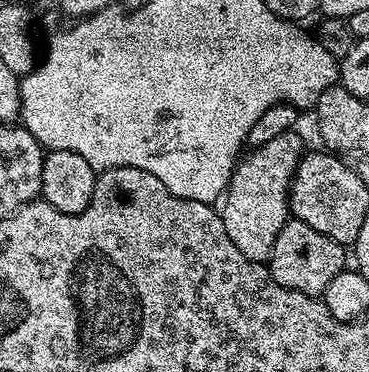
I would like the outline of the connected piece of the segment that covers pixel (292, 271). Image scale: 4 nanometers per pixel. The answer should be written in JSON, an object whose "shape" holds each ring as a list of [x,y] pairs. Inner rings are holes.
{"shape":[[[291,217],[284,224],[284,228],[280,228],[276,244],[272,244],[268,265],[276,284],[289,290],[304,292],[310,298],[318,298],[324,292],[324,288],[328,288],[328,283],[341,270],[347,269],[348,250],[336,240],[324,236],[324,232],[316,232],[316,228]]]}

